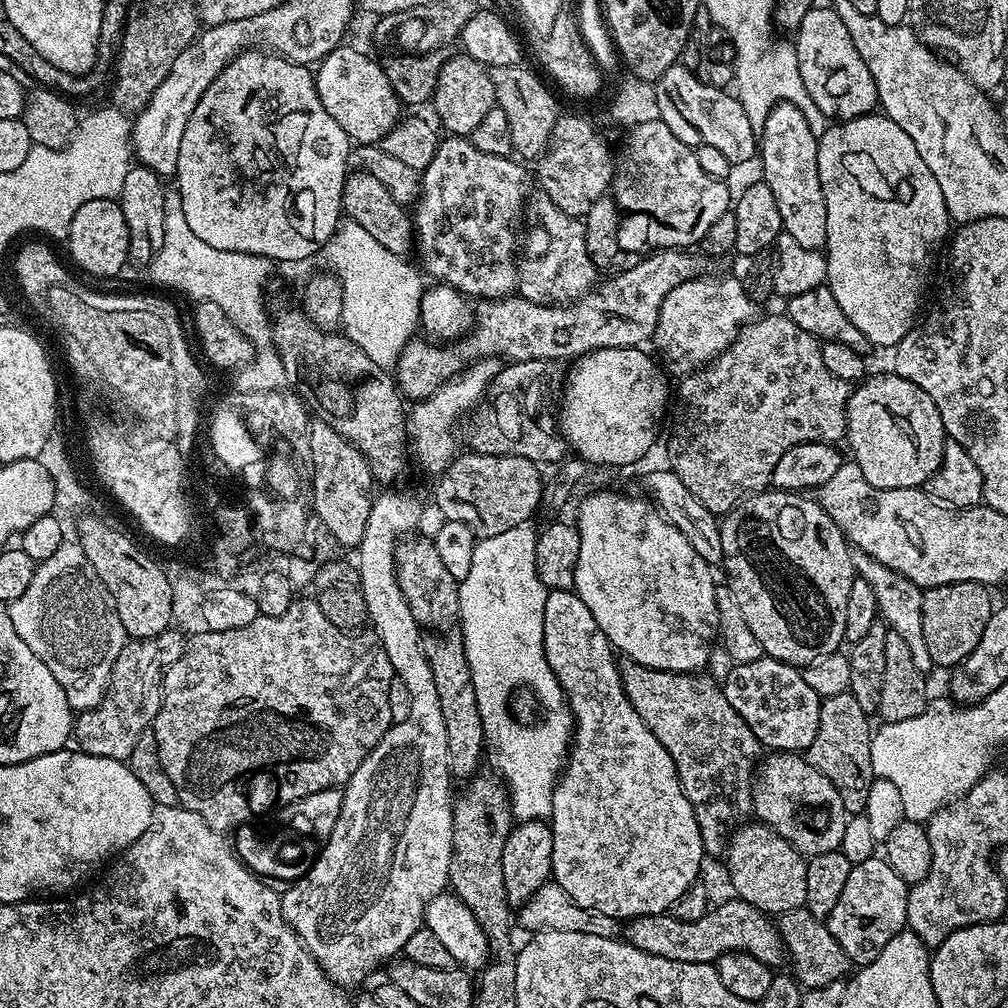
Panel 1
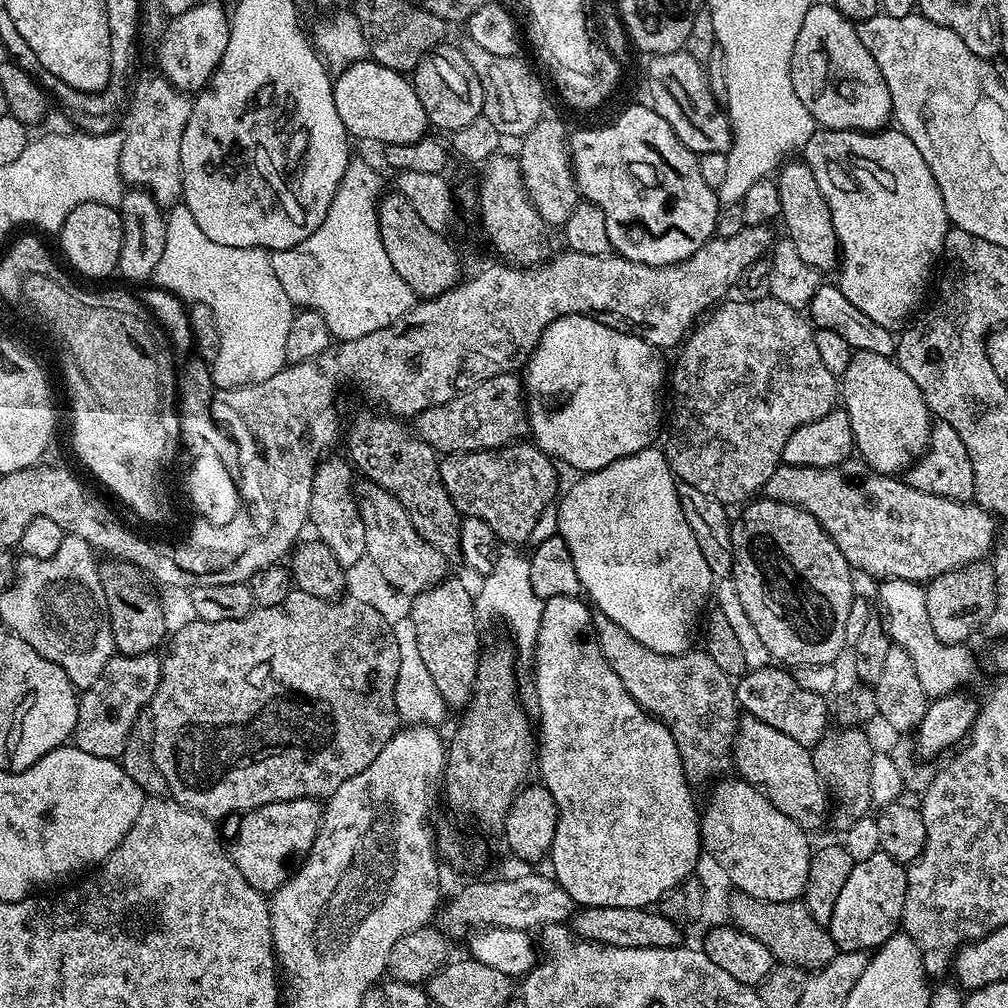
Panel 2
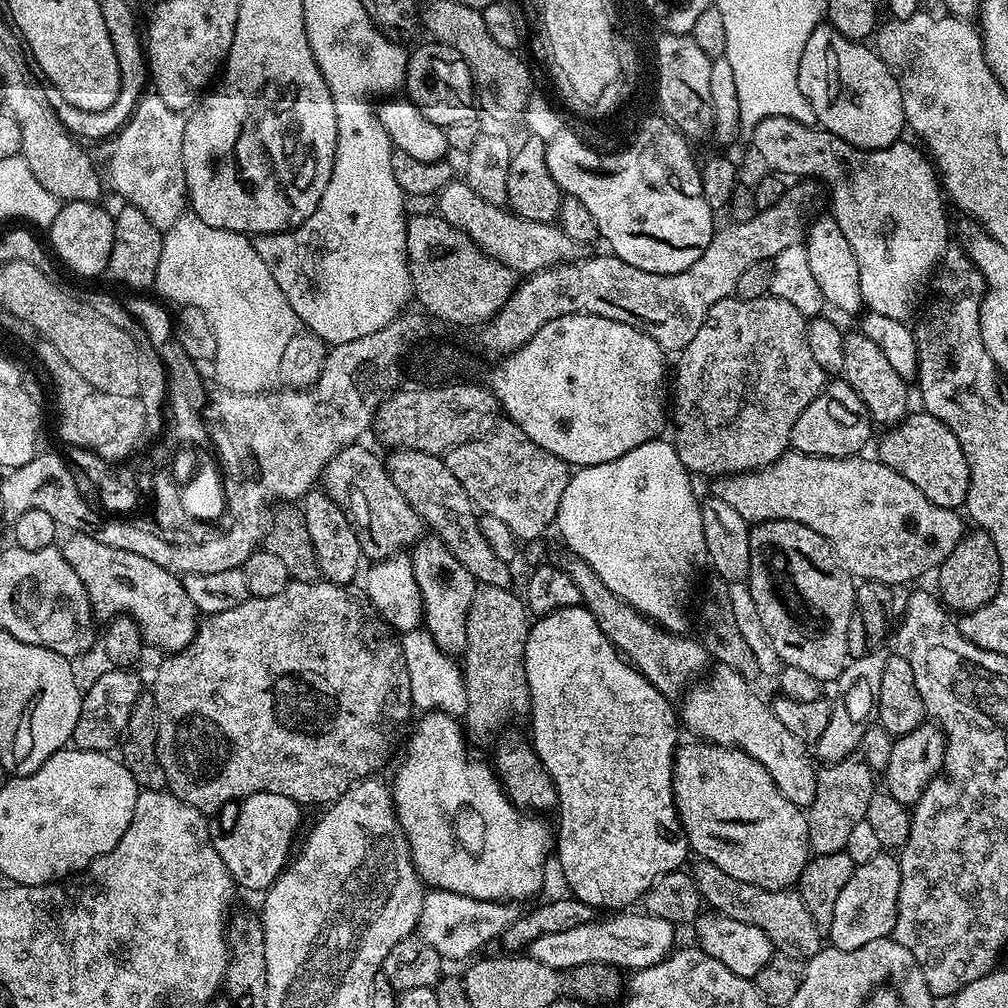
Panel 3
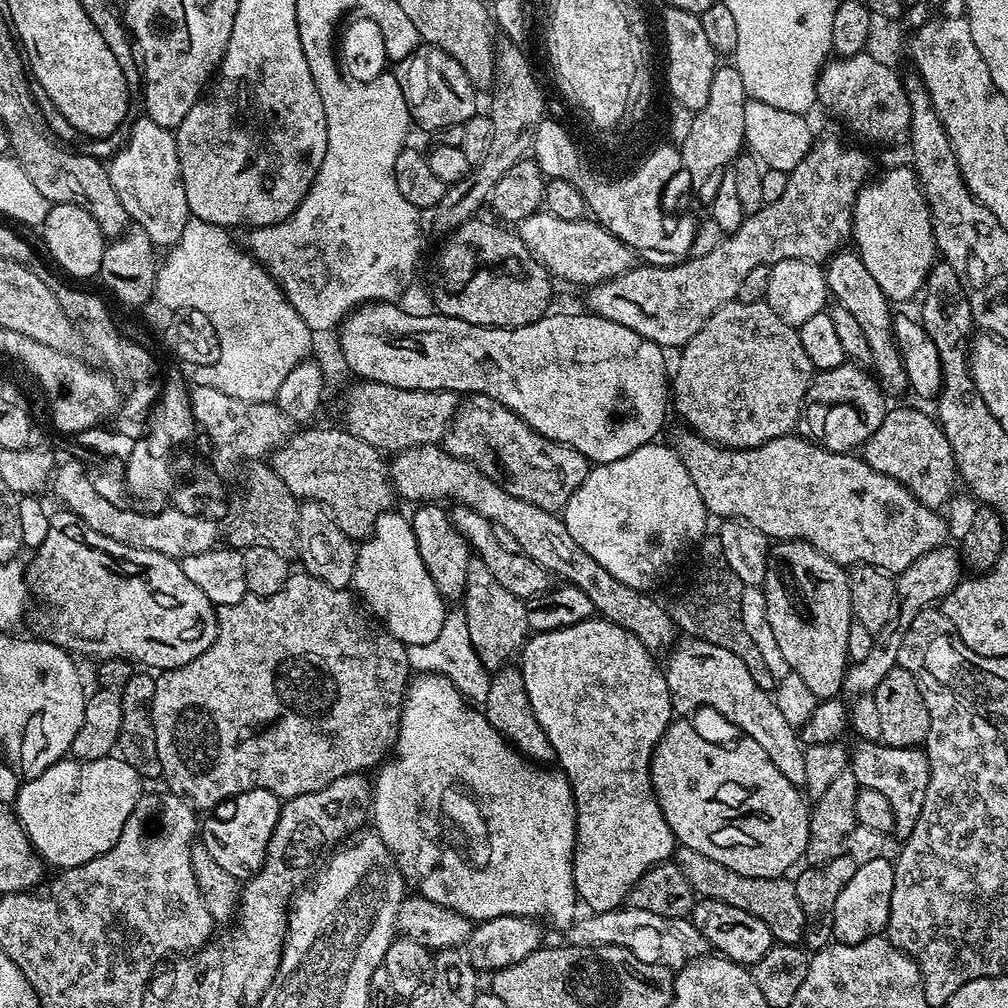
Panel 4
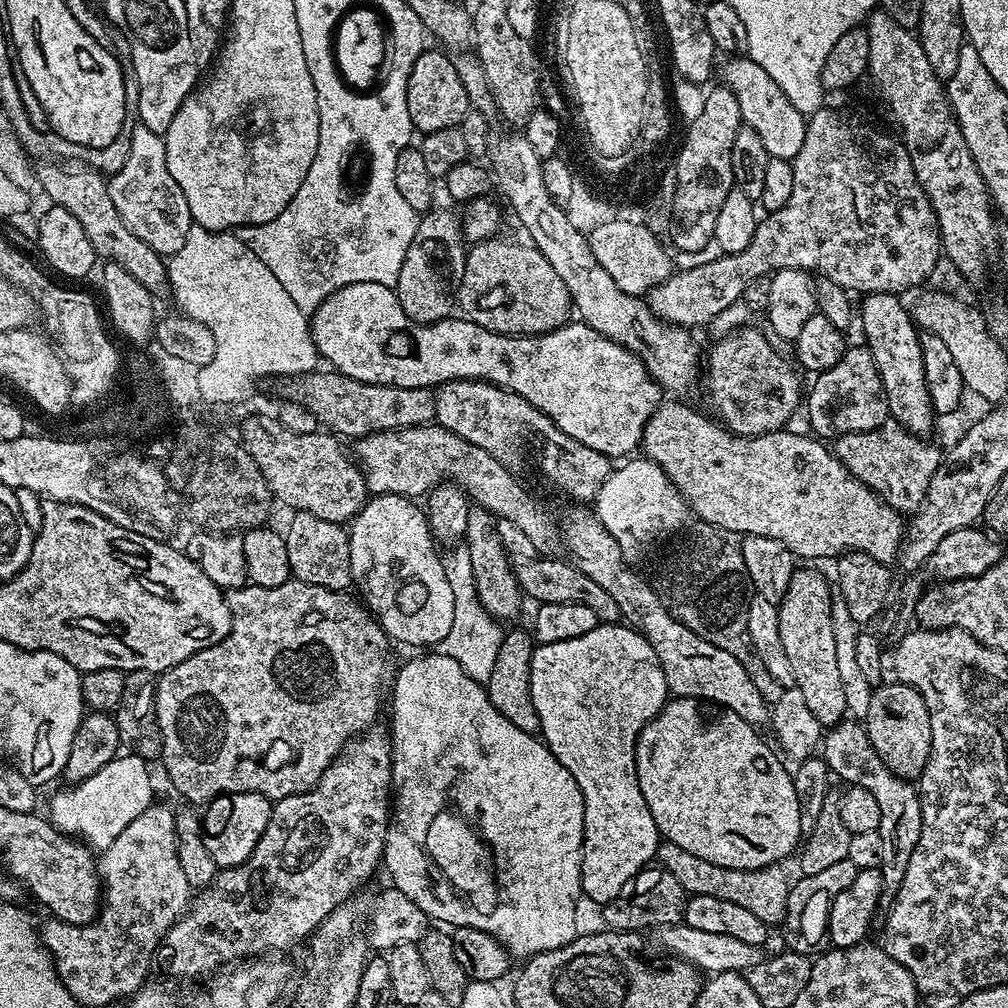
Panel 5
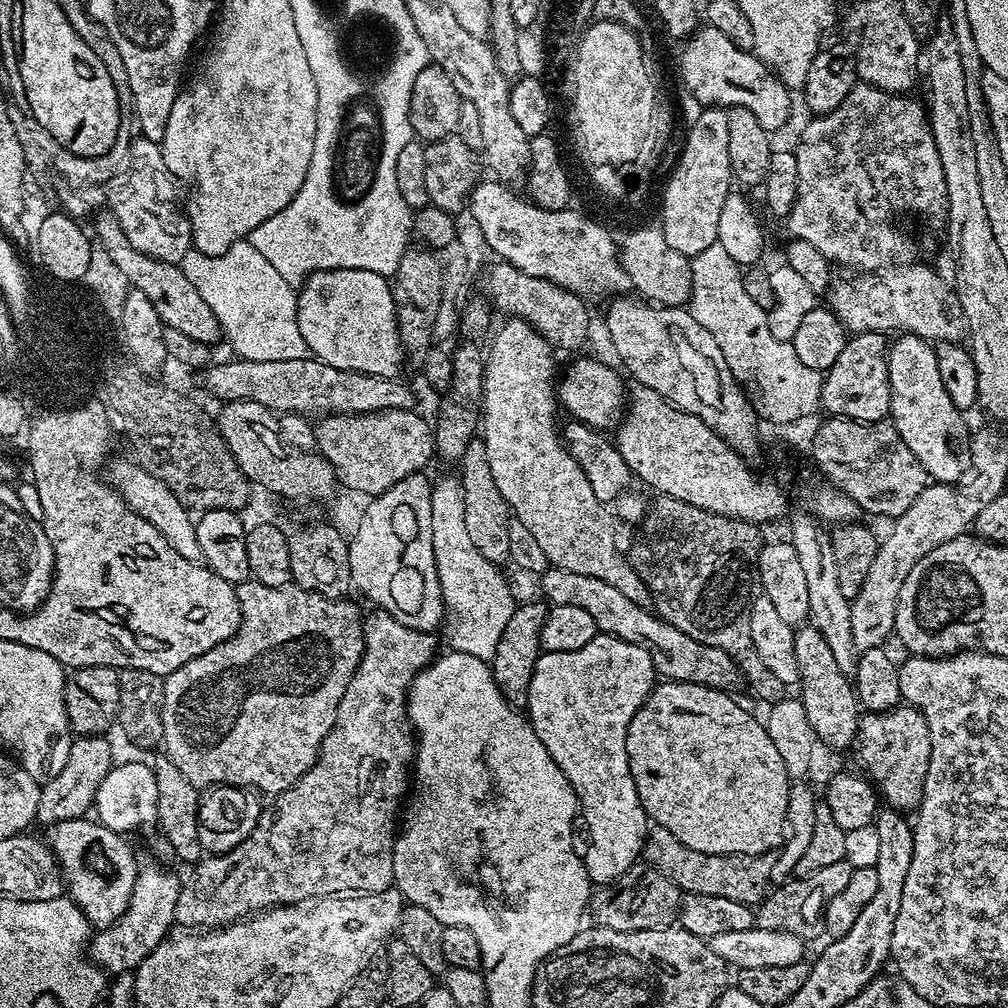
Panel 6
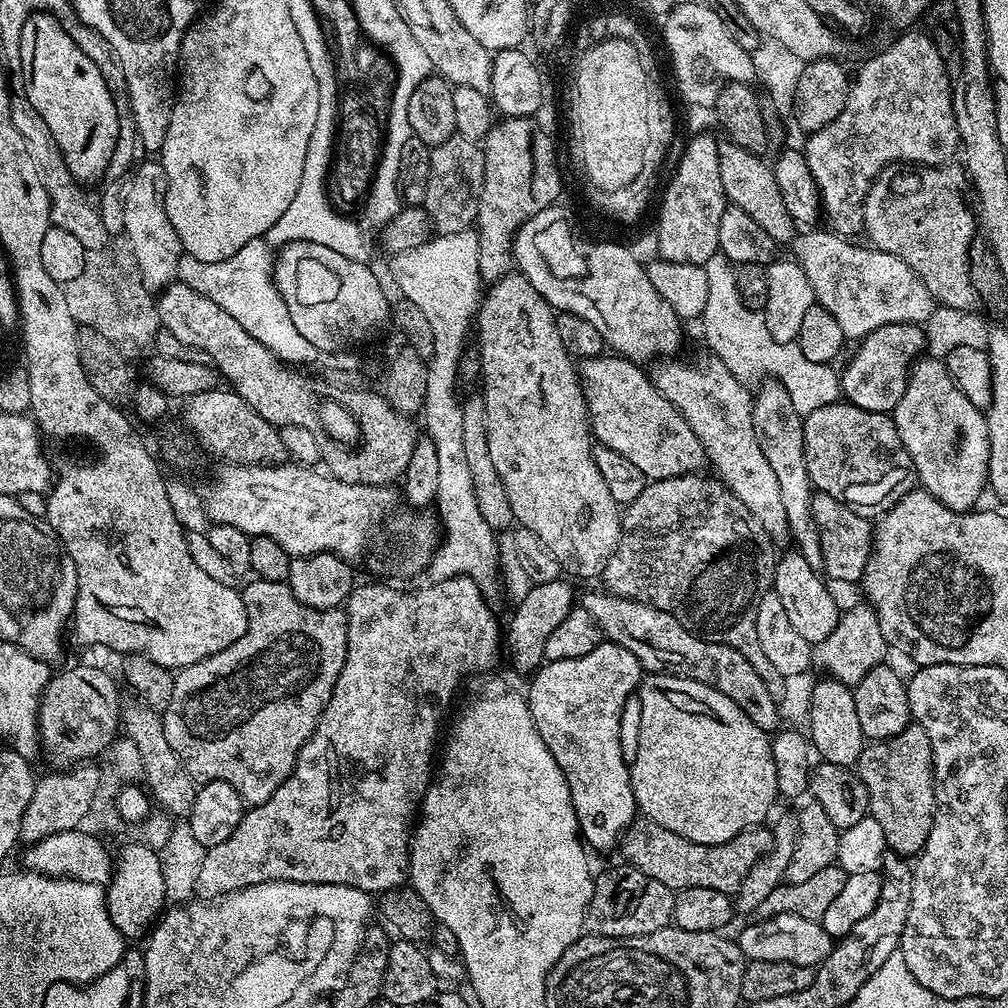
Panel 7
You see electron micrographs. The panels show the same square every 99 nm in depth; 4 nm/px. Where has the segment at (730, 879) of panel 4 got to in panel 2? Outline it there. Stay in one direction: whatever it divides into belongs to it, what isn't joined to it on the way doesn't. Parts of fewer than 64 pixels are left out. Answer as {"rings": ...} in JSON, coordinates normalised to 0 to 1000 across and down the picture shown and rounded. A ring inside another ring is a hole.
{"rings":[[[727,884],[722,893],[722,909],[729,920],[752,931],[760,942],[764,942],[767,953],[799,962],[818,960],[830,946],[830,939],[820,920],[812,915],[798,898],[797,892],[784,895],[760,895],[756,891],[744,891],[744,887]]]}

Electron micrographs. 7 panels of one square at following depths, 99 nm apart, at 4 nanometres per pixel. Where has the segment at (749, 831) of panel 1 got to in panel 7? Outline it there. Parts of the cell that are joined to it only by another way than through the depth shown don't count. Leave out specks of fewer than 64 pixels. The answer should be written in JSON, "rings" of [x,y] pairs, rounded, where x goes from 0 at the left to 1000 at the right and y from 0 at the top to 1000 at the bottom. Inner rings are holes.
{"rings":[[[649,667],[640,670],[636,674],[633,684],[633,694],[635,690],[635,719],[631,722],[631,751],[626,751],[625,765],[627,768],[627,787],[631,793],[631,800],[634,809],[641,813],[653,815],[653,819],[661,819],[661,823],[669,823],[669,827],[677,827],[677,831],[685,831],[685,835],[692,835],[693,837],[715,837],[716,835],[724,835],[724,831],[728,831],[732,827],[736,827],[742,821],[749,821],[757,818],[758,813],[762,810],[762,805],[769,800],[772,795],[772,764],[768,760],[768,748],[766,747],[766,736],[763,727],[757,726],[752,720],[748,720],[748,716],[744,716],[744,712],[740,712],[740,708],[732,700],[728,700],[728,696],[724,696],[724,692],[720,692],[720,688],[716,688],[712,685],[708,685],[708,681],[700,681],[696,677],[688,677],[685,673],[677,673],[676,671],[666,671],[663,667]]]}

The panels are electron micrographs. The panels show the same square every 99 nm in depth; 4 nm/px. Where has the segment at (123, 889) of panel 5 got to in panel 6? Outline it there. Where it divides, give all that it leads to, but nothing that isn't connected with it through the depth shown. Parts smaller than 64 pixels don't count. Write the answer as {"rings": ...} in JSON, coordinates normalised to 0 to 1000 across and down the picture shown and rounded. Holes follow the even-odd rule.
{"rings":[[[147,857],[135,866],[133,887],[127,902],[108,921],[98,922],[89,933],[89,951],[104,965],[132,964],[151,943],[168,928],[175,911],[175,896],[181,873],[171,865]]]}

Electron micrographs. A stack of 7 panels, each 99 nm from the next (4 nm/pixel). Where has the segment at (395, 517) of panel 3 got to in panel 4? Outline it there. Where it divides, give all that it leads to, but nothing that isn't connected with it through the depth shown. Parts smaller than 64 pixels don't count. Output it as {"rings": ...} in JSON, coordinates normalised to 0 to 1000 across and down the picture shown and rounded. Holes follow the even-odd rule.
{"rings":[[[340,424],[308,425],[287,433],[283,440],[269,449],[268,462],[280,474],[280,478],[299,497],[311,496],[320,500],[333,515],[333,521],[351,538],[360,537],[369,531],[369,524],[379,509],[390,503],[391,487],[386,471],[386,461],[377,445],[351,435]]]}

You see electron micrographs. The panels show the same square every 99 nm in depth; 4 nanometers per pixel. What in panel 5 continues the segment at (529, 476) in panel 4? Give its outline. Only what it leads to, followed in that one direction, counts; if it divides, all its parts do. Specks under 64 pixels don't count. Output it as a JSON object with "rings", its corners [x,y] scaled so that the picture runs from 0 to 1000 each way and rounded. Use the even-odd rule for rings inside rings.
{"rings":[[[447,377],[436,382],[431,389],[433,395],[432,420],[461,436],[470,442],[484,447],[490,454],[503,457],[508,437],[504,433],[520,433],[520,437],[532,447],[536,455],[536,468],[545,472],[562,491],[571,494],[573,498],[587,498],[591,488],[607,469],[608,457],[585,446],[577,438],[565,435],[538,407],[534,407],[522,395],[485,381],[483,377]]]}

